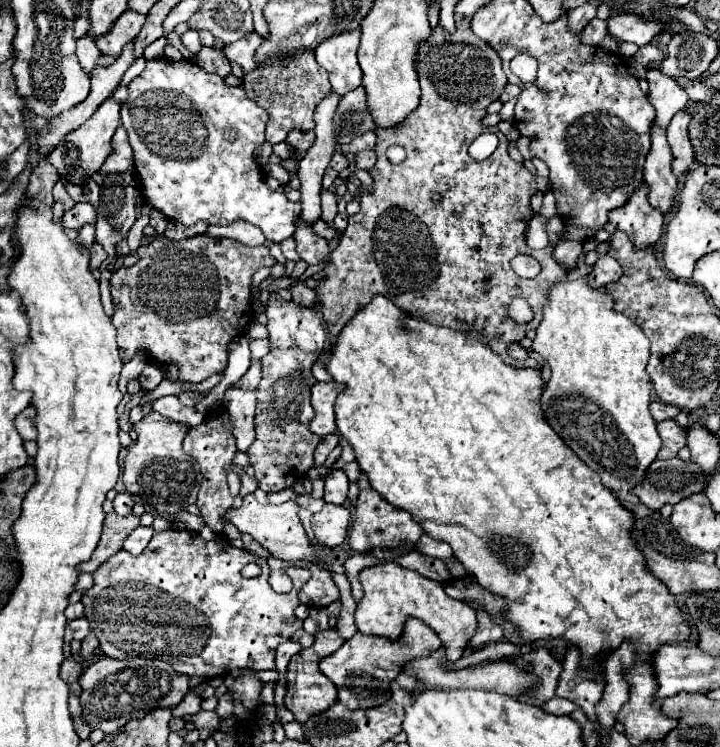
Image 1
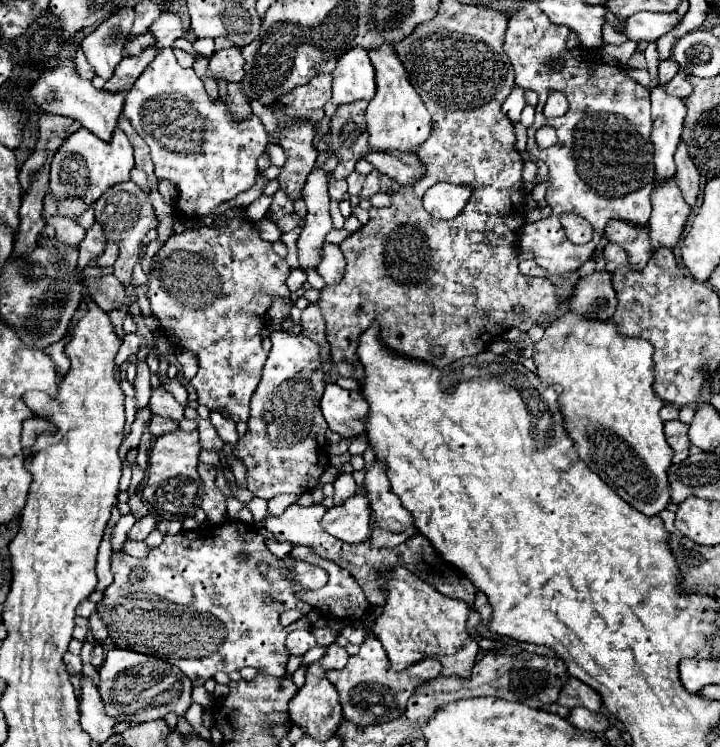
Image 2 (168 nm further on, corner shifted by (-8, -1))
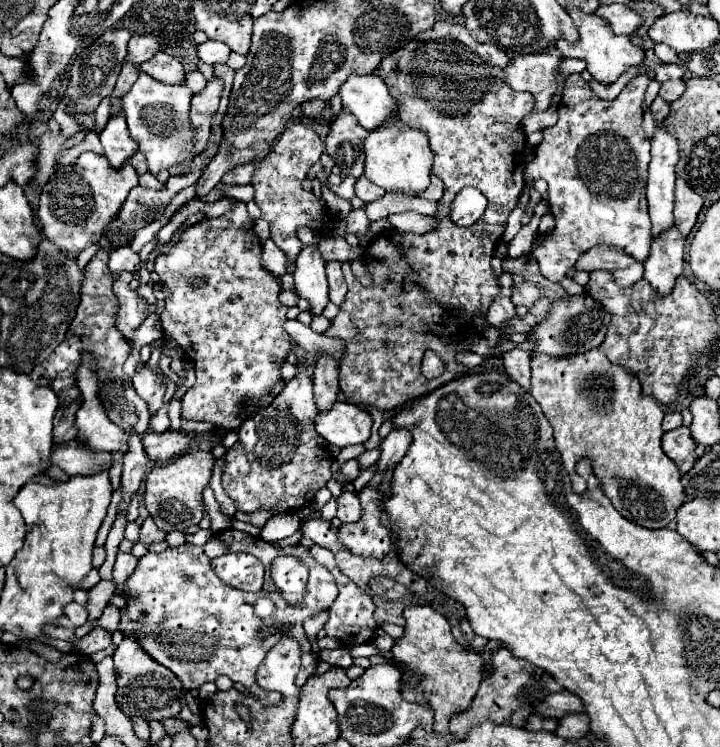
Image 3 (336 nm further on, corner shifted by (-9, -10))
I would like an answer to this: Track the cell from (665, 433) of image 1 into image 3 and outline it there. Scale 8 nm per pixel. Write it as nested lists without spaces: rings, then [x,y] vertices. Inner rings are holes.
[[[678,427],[662,437],[662,449],[664,453],[678,465],[680,473],[688,473],[698,457],[696,457],[696,441],[690,435],[690,427]]]

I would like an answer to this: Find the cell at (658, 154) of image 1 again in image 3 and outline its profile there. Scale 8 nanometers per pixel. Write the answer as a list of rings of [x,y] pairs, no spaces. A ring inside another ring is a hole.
[[[676,227],[652,241],[650,257],[644,263],[644,279],[658,291],[670,295],[676,279],[684,273],[684,237]]]

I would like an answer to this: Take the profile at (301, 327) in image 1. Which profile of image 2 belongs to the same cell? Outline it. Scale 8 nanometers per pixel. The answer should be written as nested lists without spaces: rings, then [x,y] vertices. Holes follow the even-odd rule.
[[[283,328],[271,332],[273,348],[267,356],[263,378],[251,398],[249,430],[237,444],[237,458],[247,466],[247,488],[259,498],[273,498],[277,494],[303,494],[309,492],[319,476],[329,468],[329,442],[325,440],[327,422],[319,410],[319,398],[325,390],[323,360],[319,344],[303,332],[293,334]]]

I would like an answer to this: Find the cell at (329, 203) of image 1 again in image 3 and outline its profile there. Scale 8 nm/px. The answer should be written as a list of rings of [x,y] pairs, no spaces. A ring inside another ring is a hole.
[[[346,177],[344,181],[342,181],[342,185],[338,185],[338,187],[330,187],[338,197],[342,197],[342,199],[352,199],[356,193],[354,193],[354,185],[356,185],[356,181],[358,179],[354,179],[354,177]]]

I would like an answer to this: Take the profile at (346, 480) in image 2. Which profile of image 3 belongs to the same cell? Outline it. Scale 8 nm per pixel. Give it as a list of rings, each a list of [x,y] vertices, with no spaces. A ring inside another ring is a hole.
[[[344,491],[338,497],[338,519],[342,523],[356,523],[362,517],[362,505],[358,501],[358,495],[352,491]]]

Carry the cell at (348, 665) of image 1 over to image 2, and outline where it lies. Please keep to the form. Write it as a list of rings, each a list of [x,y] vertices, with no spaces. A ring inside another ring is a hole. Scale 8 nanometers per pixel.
[[[365,636],[359,652],[355,656],[349,656],[349,662],[343,670],[329,670],[327,678],[339,692],[339,700],[343,706],[343,718],[367,726],[367,724],[381,724],[397,718],[403,714],[405,704],[409,696],[415,692],[415,686],[423,680],[437,678],[441,672],[441,666],[437,658],[427,656],[421,662],[411,664],[407,670],[393,672],[389,658],[381,646],[381,642],[375,636]]]

